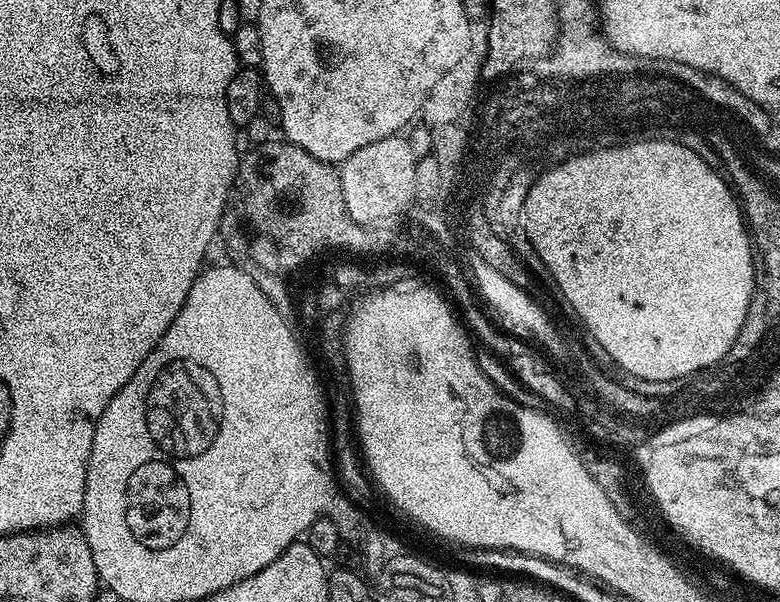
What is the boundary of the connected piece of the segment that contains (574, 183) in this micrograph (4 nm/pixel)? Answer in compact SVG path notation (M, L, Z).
M658 138L653 144L637 145L623 151L603 152L581 160L570 156L560 163L553 163L537 176L520 205L520 225L530 242L535 259L538 258L544 263L545 270L552 275L552 280L556 283L557 290L564 295L565 302L576 311L577 318L584 323L585 333L598 340L599 345L606 350L609 361L640 380L680 382L684 376L700 368L717 364L718 358L727 354L738 338L739 331L746 326L747 320L744 319L748 316L748 307L751 304L753 307L754 293L757 291L754 245L735 191L719 171L711 169L694 151L688 150L679 139L676 140Z

